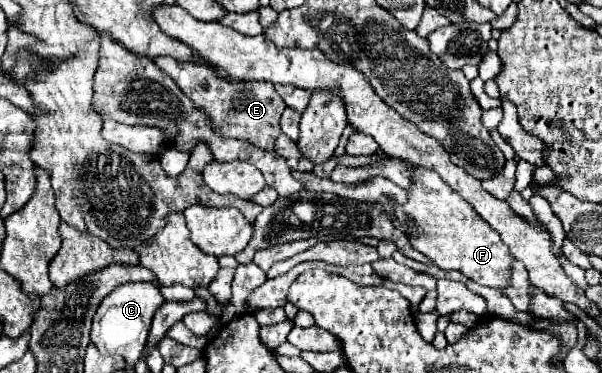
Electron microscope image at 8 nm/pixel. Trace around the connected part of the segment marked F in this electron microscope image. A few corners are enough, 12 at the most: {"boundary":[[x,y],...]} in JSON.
{"boundary":[[438,173],[394,217],[440,269],[504,289],[514,257]]}

